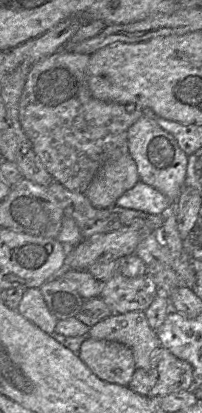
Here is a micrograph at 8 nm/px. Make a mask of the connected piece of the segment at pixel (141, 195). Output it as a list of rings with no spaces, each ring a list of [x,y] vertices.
[[[139,180],[116,200],[115,205],[149,214],[165,214],[172,202],[160,191]]]

